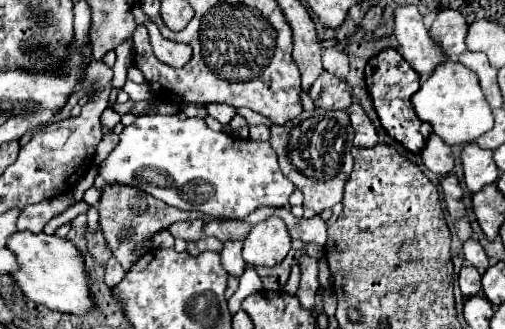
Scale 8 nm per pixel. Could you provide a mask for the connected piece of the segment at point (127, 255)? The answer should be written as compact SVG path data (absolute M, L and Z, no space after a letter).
M106 185L102 189L102 195L100 195L98 211L100 211L102 233L104 233L106 241L108 241L114 257L120 261L120 265L126 271L138 259L138 257L134 257L136 245L148 241L160 229L168 229L176 221L194 221L194 219L202 219L204 223L210 221L208 215L196 213L196 211L180 211L176 207L168 207L166 203L162 203L160 199L144 193L142 189L132 189L132 187L126 187L126 185Z

